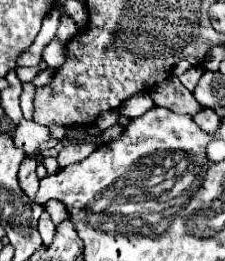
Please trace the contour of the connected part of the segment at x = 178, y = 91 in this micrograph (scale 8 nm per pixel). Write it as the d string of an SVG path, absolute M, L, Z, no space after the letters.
M170 77L164 83L158 83L152 91L152 101L156 107L166 107L174 113L186 113L186 115L196 115L202 107L194 99L194 95L180 83L178 77Z

